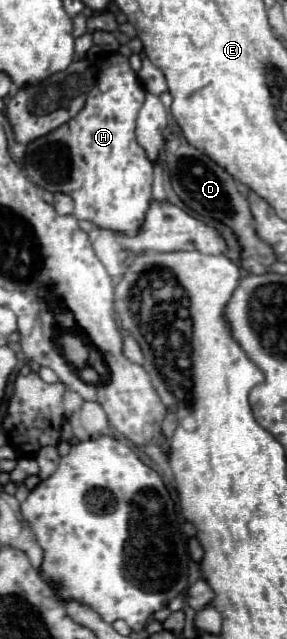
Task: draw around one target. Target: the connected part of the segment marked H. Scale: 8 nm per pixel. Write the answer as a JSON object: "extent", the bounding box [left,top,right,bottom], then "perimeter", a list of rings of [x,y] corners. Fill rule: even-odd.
{"extent":[23,55,153,235],"perimeter":[[[111,55],[99,71],[87,103],[75,119],[27,145],[23,169],[27,177],[51,191],[67,193],[75,201],[73,215],[93,221],[101,229],[135,235],[151,205],[153,165],[135,139],[135,119],[143,105],[145,89],[129,67],[127,57]]]}

